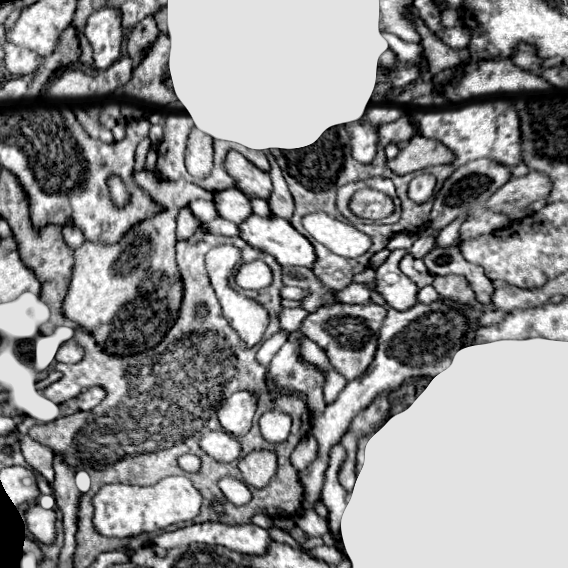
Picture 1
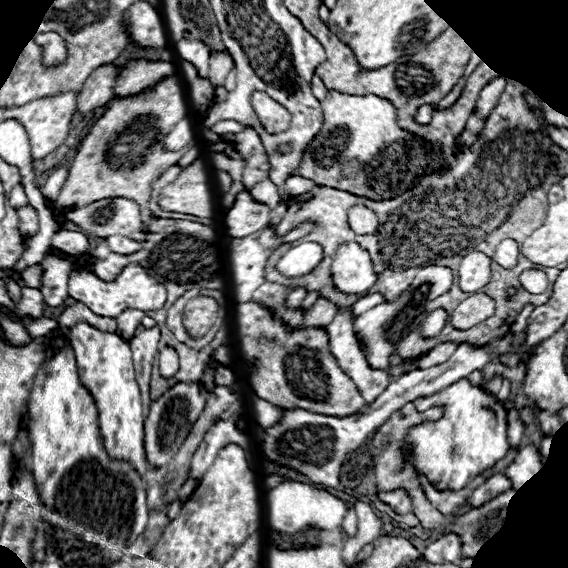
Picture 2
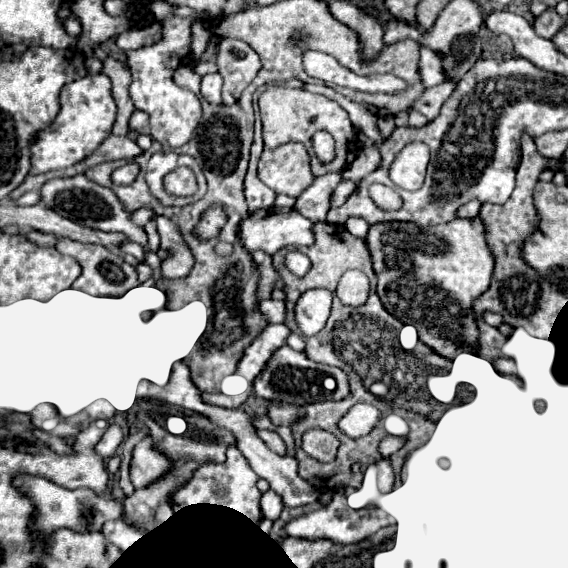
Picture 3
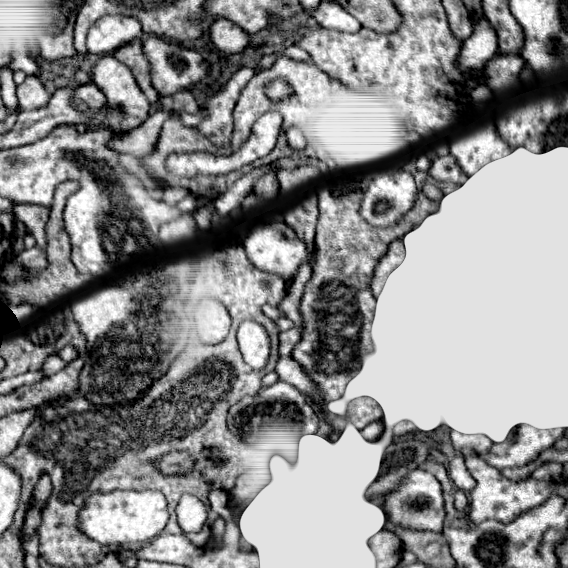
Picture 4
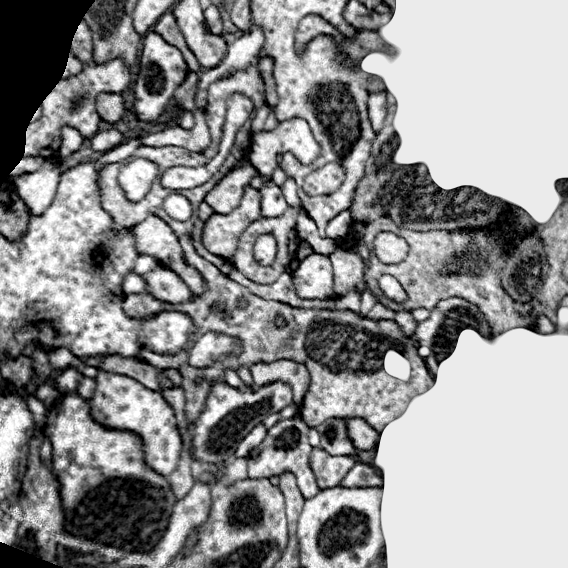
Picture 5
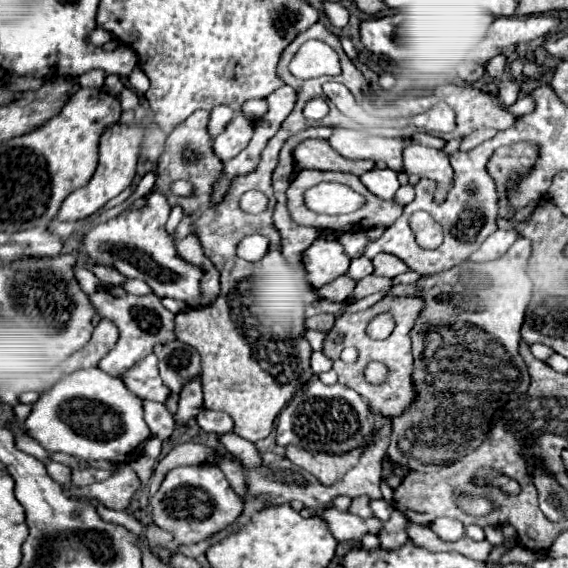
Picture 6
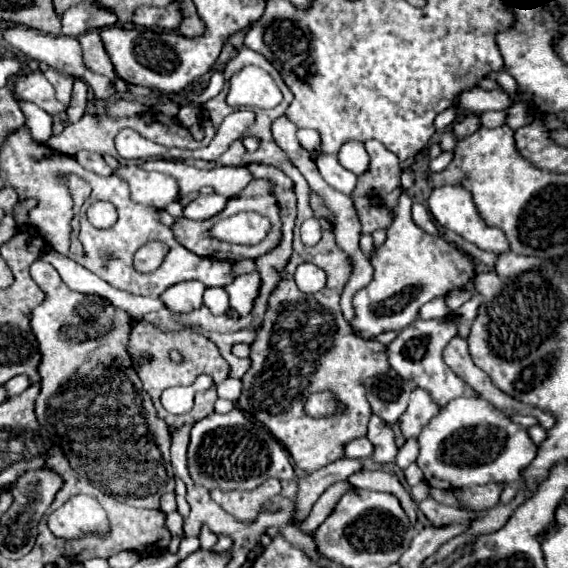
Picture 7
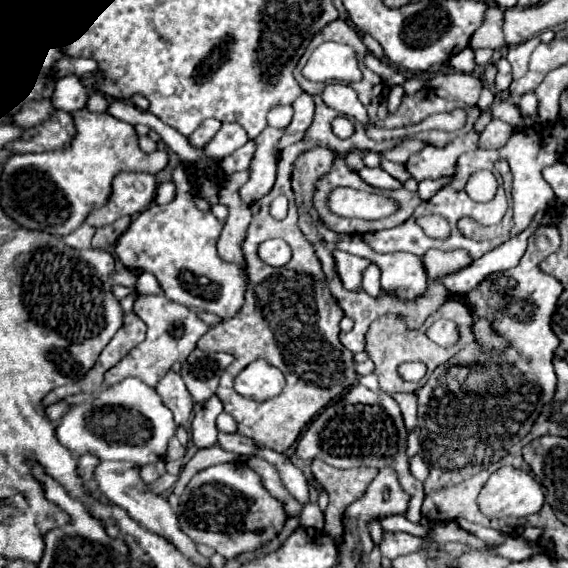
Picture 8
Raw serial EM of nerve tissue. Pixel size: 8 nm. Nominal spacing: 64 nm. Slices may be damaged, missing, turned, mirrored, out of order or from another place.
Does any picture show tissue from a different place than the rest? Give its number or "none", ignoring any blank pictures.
none

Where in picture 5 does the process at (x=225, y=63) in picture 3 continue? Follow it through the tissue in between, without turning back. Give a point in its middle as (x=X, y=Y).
(x=156, y=239)

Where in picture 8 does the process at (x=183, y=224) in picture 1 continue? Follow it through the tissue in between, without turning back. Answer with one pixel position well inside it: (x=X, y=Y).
(x=403, y=277)

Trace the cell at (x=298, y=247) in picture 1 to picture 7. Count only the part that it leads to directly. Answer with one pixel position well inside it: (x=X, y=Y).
(x=242, y=292)

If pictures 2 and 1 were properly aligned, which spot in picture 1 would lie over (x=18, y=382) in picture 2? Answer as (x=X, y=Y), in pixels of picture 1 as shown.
(x=499, y=50)

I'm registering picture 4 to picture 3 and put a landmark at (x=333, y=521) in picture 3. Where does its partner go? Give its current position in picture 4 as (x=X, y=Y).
(x=241, y=559)

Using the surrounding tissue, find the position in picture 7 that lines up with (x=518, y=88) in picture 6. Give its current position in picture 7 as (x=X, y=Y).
(x=55, y=110)

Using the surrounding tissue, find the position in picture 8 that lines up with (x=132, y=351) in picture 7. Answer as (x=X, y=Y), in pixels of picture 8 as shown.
(x=454, y=325)

